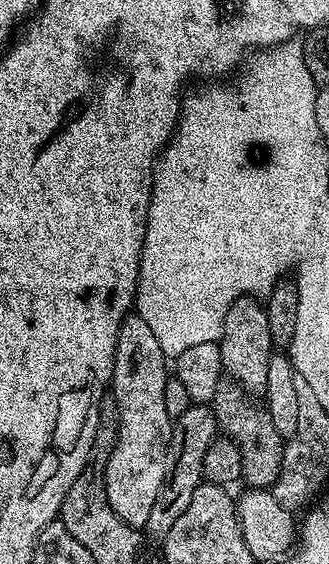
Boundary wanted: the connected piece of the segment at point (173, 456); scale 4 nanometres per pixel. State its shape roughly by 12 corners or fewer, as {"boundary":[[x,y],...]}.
{"boundary":[[208,405],[173,420],[168,473],[142,527],[156,543],[202,484],[217,435]]}

